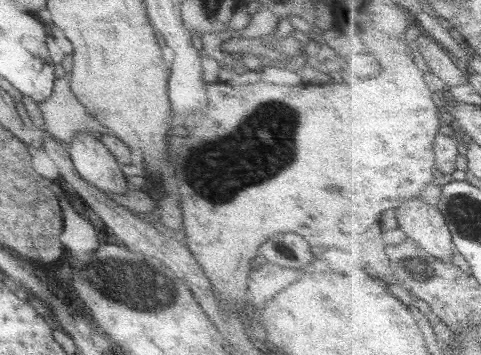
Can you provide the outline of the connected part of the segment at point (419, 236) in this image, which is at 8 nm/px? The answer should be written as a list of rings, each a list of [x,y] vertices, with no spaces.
[[[419,197],[407,199],[394,210],[399,228],[413,240],[417,240],[427,252],[441,259],[445,263],[453,264],[453,251],[457,251],[454,244],[454,235],[450,232],[450,226],[446,222],[446,216],[442,214],[438,205],[431,205],[423,202]]]

